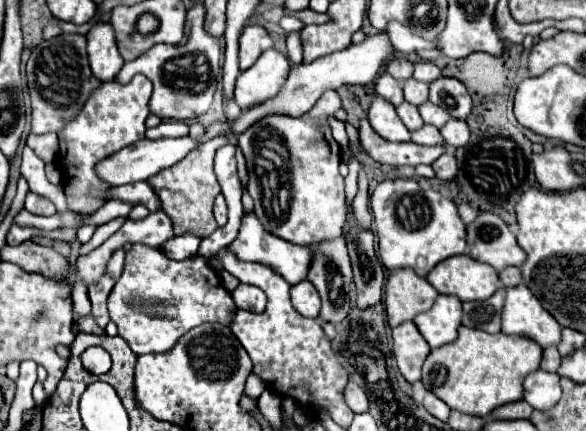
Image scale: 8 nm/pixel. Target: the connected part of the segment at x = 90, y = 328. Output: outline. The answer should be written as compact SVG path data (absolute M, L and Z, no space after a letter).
M89 315L85 319L79 319L79 317L75 317L75 319L77 319L77 325L79 325L79 331L85 331L85 333L103 333L103 329L97 327L97 323L93 321L93 315Z

